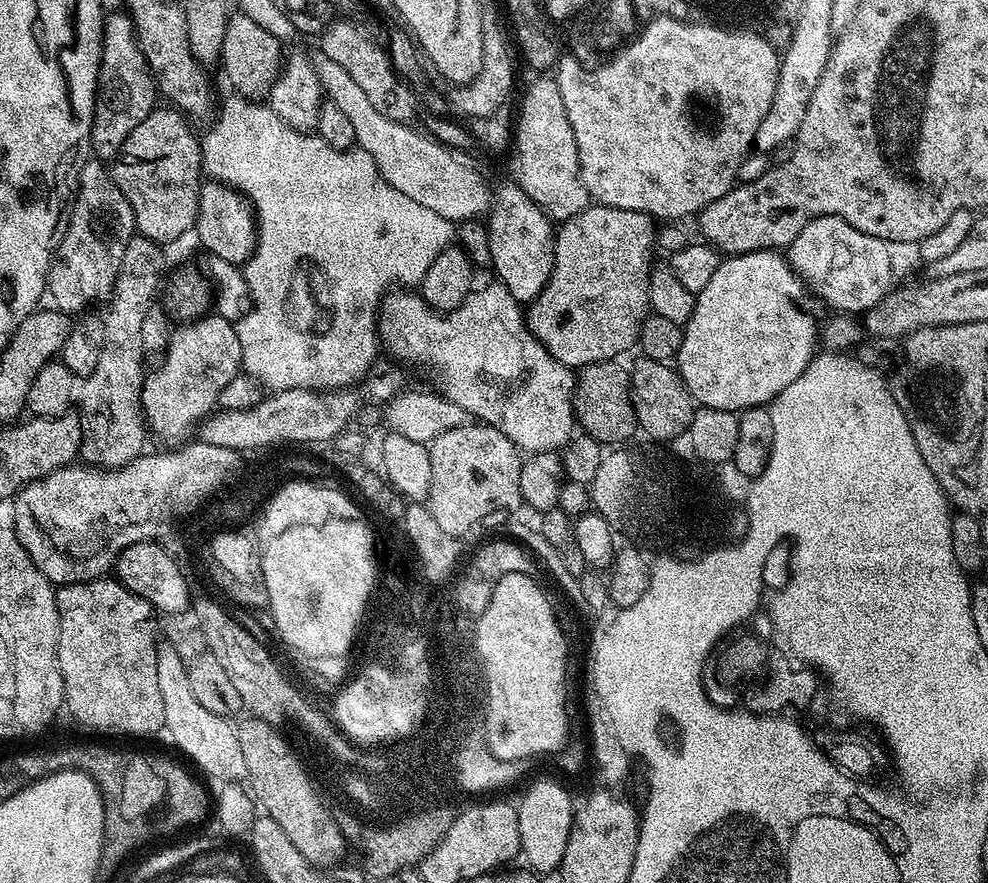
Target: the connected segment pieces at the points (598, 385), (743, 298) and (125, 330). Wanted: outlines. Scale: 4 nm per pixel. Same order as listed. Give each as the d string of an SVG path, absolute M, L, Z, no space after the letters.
M603 360L588 364L579 369L576 376L576 393L572 395L572 408L576 412L576 424L579 431L589 436L601 446L620 446L623 440L628 440L632 435L637 435L636 411L632 405L632 383L628 377L629 369L623 368L616 360Z
M779 251L747 252L741 256L728 256L721 259L718 270L714 270L714 278L710 278L710 282L706 282L706 290L702 290L698 294L694 314L690 314L687 324L683 325L682 346L674 361L682 382L688 393L692 395L693 401L700 406L713 407L714 410L730 411L735 414L743 412L746 408L762 408L771 405L776 396L782 394L782 390L786 390L786 386L790 386L790 382L794 382L794 378L798 378L798 374L802 374L802 370L806 370L806 366L818 352L818 324L816 328L815 318L803 308L804 299L807 296L810 296L810 292L805 281L800 279L800 276Z
M139 234L132 237L126 246L126 254L122 254L122 266L116 275L112 287L110 305L112 309L103 313L106 330L106 346L102 346L102 355L98 357L98 366L90 375L83 377L78 384L78 415L82 422L82 444L79 459L85 465L102 469L120 469L134 459L138 459L145 451L144 432L146 421L144 410L140 406L140 391L144 385L146 353L142 346L142 321L146 319L146 310L154 307L152 300L160 288L160 279L164 276L165 249L155 244L150 238Z

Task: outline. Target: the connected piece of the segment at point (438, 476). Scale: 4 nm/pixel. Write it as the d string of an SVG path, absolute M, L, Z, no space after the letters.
M469 422L454 430L446 430L446 434L438 434L438 438L434 438L431 444L427 445L427 449L430 454L430 490L426 506L430 514L434 514L438 526L446 530L446 534L473 531L490 511L521 507L518 478L522 452L514 442L510 442L510 438L506 438L506 434L502 434L502 430L494 430L489 424Z

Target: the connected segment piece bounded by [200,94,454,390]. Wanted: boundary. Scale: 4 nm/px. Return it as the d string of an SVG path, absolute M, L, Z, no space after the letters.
M228 94L218 108L216 126L208 133L200 136L200 167L203 175L209 181L224 184L227 188L234 188L249 204L256 218L256 248L251 258L245 260L242 269L245 281L248 283L251 296L251 308L240 320L235 322L238 342L242 348L264 348L268 346L276 354L288 358L300 358L316 354L316 389L344 389L361 383L369 369L376 364L378 355L378 313L380 301L397 286L419 285L421 278L430 270L430 262L442 254L442 250L449 247L454 240L454 224L434 210L428 210L419 202L414 202L396 190L394 186L383 180L379 174L374 158L366 150L353 146L351 148L335 148L324 141L319 134L300 132L291 128L274 114L274 110L267 103L257 102L239 94Z

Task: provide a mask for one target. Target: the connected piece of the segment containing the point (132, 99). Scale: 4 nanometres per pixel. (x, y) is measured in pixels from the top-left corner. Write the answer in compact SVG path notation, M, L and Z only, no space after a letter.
M109 11L104 18L102 58L96 83L96 109L92 115L92 151L97 160L111 162L130 138L134 126L158 104L158 89L152 71L136 41L136 27L127 11Z

